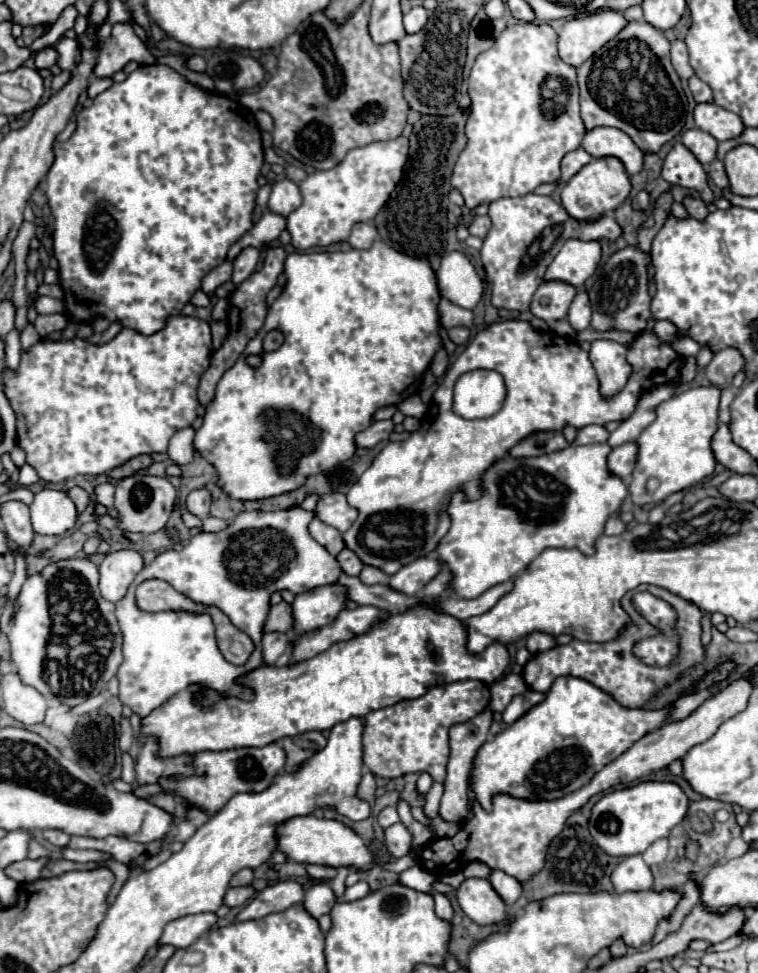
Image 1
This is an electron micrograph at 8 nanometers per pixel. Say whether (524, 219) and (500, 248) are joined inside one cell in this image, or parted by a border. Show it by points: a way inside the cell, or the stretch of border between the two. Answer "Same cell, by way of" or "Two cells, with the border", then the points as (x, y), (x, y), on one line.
Same cell, by way of (502, 233)

